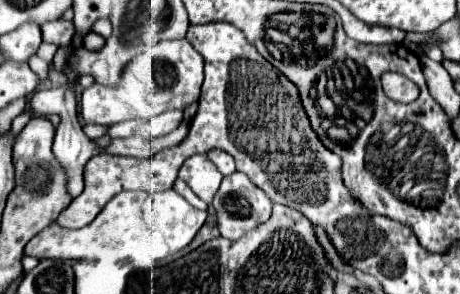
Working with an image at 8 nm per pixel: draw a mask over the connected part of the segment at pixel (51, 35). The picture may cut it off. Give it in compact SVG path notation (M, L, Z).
M63 18L43 24L43 40L57 46L67 46L73 38L73 32L75 32L73 22L67 22Z

